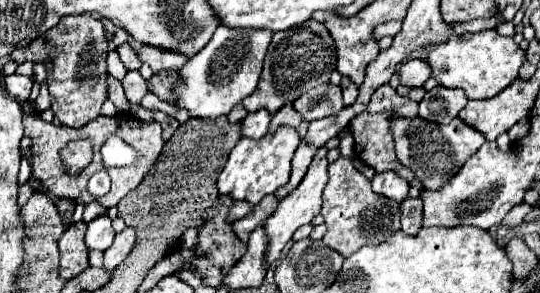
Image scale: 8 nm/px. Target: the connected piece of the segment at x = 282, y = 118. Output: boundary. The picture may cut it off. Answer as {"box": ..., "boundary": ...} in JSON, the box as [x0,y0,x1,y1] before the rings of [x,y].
{"box":[270,104,302,132],"boundary":[[[286,104],[282,106],[282,110],[278,110],[274,116],[272,116],[272,122],[270,122],[270,132],[274,132],[278,126],[286,124],[286,126],[294,126],[298,128],[298,124],[302,122],[302,116],[294,110],[292,104]]]}

